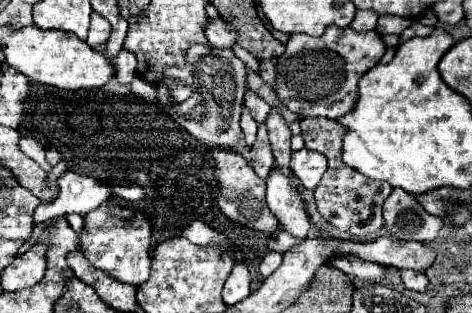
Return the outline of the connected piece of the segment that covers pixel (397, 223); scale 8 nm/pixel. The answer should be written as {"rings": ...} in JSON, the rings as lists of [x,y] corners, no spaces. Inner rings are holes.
{"rings":[[[394,189],[384,201],[384,225],[396,239],[430,243],[436,239],[442,219],[426,213],[414,195],[404,193],[404,189]]]}

